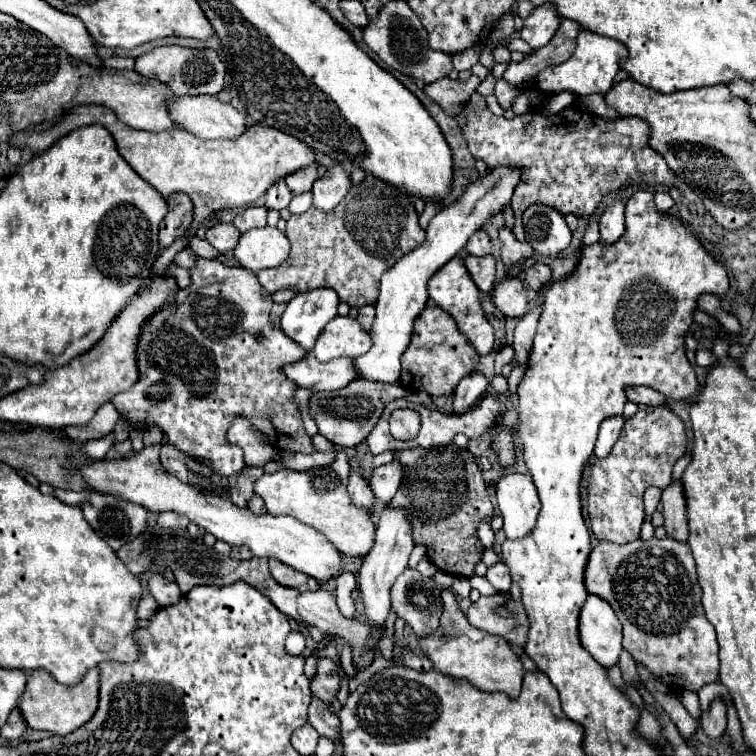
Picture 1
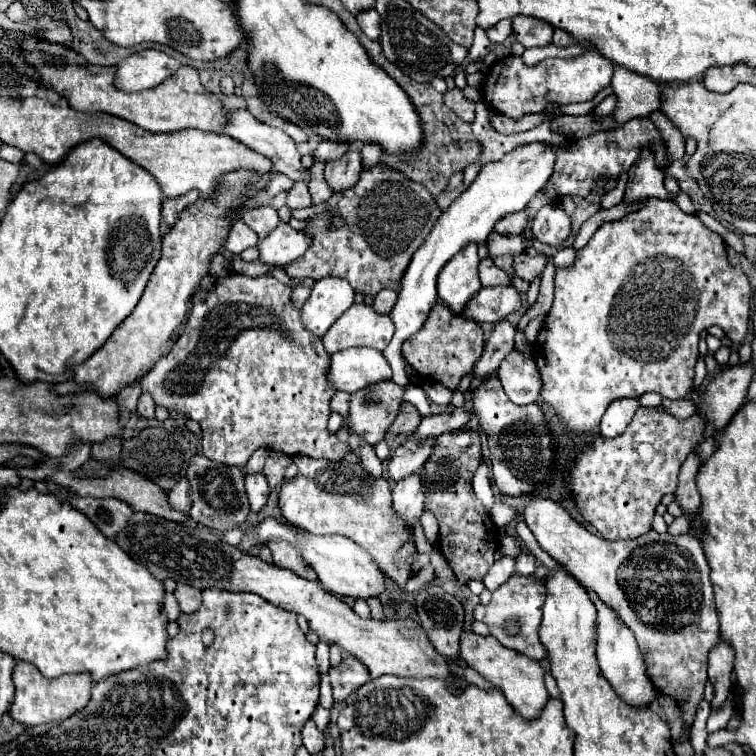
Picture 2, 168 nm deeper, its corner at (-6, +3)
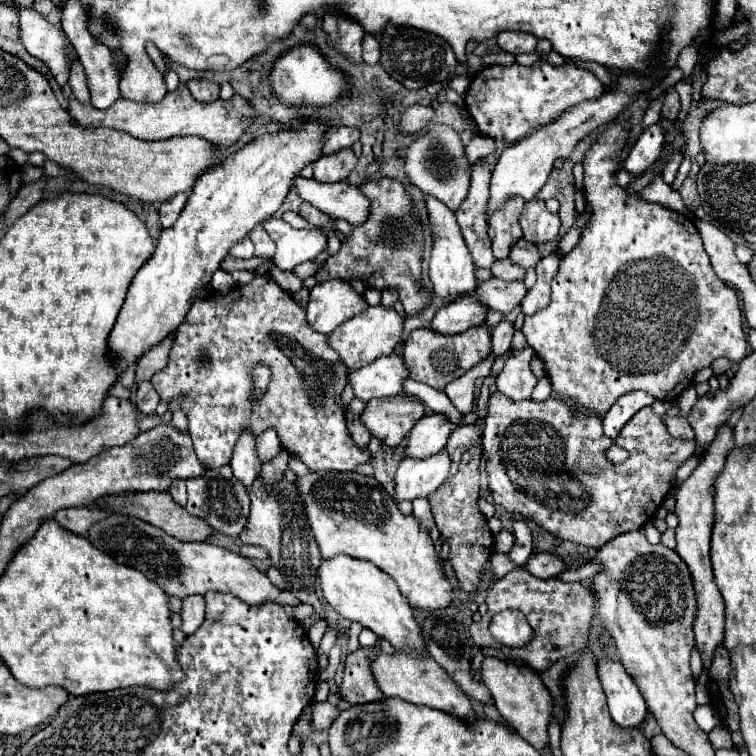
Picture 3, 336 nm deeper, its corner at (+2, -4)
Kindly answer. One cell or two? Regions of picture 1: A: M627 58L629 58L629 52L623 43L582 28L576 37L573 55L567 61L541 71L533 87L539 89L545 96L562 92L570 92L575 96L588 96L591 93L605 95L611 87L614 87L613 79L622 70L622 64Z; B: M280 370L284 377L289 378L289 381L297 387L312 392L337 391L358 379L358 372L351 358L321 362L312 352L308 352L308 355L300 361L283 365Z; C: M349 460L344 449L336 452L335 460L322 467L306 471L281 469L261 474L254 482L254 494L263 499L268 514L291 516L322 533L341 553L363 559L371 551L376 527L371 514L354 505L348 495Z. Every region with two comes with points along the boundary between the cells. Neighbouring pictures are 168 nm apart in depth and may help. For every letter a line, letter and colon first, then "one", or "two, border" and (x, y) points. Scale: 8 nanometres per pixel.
A: one
B: one
C: one

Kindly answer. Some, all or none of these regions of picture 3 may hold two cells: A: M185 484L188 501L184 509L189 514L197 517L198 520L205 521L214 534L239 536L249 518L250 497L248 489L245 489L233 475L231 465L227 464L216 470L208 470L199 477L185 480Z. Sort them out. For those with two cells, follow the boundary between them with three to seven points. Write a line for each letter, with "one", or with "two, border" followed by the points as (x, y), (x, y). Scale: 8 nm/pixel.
A: one

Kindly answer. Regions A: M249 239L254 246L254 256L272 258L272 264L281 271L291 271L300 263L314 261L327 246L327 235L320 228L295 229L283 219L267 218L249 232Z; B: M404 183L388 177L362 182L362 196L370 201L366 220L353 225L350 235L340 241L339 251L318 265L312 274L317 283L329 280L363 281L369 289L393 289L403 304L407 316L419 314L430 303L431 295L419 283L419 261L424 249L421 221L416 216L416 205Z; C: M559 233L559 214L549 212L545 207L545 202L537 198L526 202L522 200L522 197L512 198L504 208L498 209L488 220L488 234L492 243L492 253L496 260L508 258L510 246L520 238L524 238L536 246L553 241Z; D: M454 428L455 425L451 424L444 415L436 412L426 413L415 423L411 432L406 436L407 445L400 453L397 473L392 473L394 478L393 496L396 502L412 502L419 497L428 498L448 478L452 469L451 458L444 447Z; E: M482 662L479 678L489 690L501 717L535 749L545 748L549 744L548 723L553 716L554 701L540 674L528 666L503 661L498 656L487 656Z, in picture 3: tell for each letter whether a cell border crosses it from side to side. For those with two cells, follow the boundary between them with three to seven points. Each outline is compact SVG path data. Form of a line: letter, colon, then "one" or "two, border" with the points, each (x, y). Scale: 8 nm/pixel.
A: two, border (262, 224), (262, 227), (273, 242), (272, 258)
B: one
C: two, border (526, 202), (519, 217), (522, 237)
D: two, border (443, 450), (421, 460), (400, 459)
E: one

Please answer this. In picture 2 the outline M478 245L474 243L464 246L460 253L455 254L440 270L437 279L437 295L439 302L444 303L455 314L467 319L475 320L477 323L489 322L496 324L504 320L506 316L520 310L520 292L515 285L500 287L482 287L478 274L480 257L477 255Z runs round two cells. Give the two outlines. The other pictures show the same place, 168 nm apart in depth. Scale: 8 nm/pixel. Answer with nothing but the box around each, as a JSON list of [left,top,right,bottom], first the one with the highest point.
[[437,243,482,315],[460,285,521,324]]

